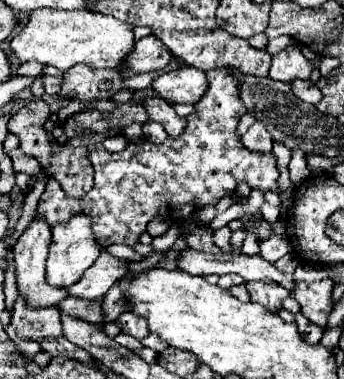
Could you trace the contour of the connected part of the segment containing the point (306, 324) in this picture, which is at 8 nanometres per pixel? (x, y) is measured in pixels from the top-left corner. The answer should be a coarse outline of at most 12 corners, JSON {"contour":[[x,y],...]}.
{"contour":[[296,313],[300,335],[310,345],[320,343],[322,327],[312,325],[302,313]]}

